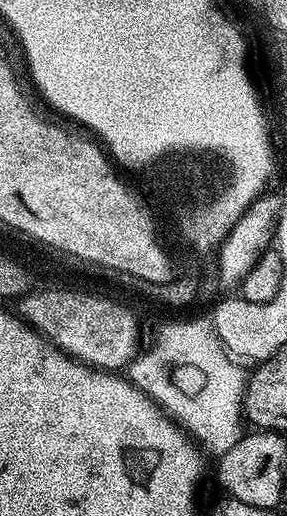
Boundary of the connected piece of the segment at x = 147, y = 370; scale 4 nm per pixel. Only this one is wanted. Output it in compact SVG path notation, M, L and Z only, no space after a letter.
M207 319L167 324L145 348L129 365L131 383L155 401L204 453L212 452L218 458L233 450L245 434L243 395L248 377L219 341L214 323Z

